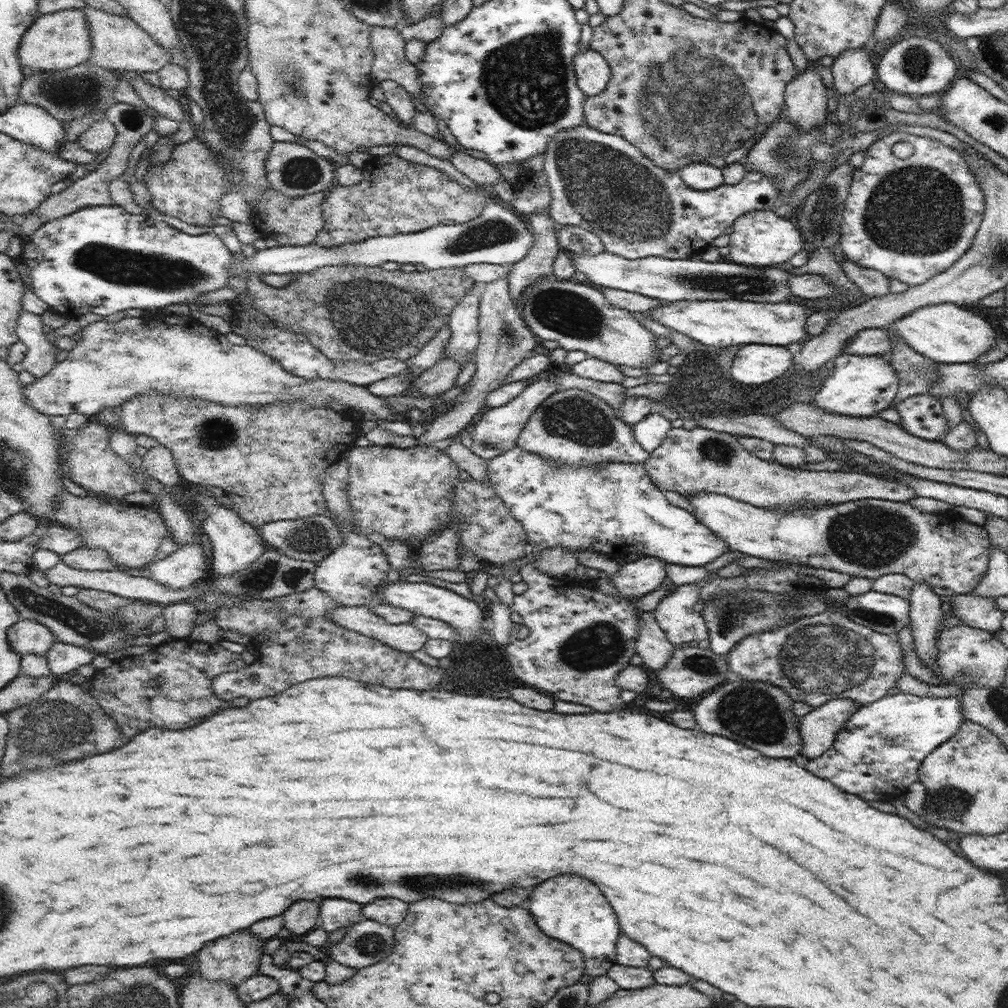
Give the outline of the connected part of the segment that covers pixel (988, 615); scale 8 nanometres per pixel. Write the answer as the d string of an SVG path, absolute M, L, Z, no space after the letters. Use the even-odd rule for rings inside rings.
M959 594L949 598L951 610L955 610L955 616L963 624L995 634L997 630L1001 630L1005 610L997 610L993 600L995 600L993 596L977 596L977 594Z

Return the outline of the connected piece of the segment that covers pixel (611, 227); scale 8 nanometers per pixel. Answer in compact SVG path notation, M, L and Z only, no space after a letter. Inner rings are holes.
M587 124L575 126L555 134L545 148L543 172L547 178L551 202L547 216L555 224L577 226L601 240L605 252L637 260L637 258L699 258L701 252L713 246L713 240L721 234L727 234L737 218L755 210L775 210L779 206L777 184L767 180L763 174L747 172L741 182L735 186L721 184L713 190L691 190L679 178L679 172L667 172L657 166L633 144L615 134L603 134Z

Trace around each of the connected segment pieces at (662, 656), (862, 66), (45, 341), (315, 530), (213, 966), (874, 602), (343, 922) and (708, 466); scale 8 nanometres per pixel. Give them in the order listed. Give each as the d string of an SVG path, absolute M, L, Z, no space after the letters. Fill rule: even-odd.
M653 612L641 614L635 638L635 652L641 658L641 664L653 672L661 672L667 666L673 650L675 648L659 628L655 614Z
M863 48L845 50L839 58L833 58L833 90L837 94L853 94L859 86L873 80L875 62Z
M21 312L19 318L19 328L17 328L21 342L27 344L29 352L25 356L25 370L35 376L35 380L45 378L47 374L51 374L59 362L57 362L57 354L59 348L55 346L49 328L45 326L43 316L31 314L31 312Z
M313 514L309 518L299 518L299 520L269 522L259 528L259 534L271 546L271 550L277 550L279 554L285 554L295 560L309 560L309 562L325 560L335 548L339 548L345 542L345 536L339 532L337 524L323 514Z
M239 930L229 936L217 938L217 942L209 942L209 946L201 948L201 954L197 954L199 974L207 980L225 980L237 986L259 972L259 958L263 956L263 946L265 946L265 940L253 936L247 930Z
M825 588L821 590L801 590L799 594L793 596L793 600L789 602L787 594L773 594L773 592L765 592L765 590L739 590L739 592L729 592L729 594L721 594L721 596L713 596L707 602L703 602L703 620L705 620L705 628L709 632L709 650L715 652L717 656L729 656L729 652L733 650L733 646L737 646L737 642L741 642L743 638L747 638L749 634L757 634L763 630L773 630L781 624L791 622L793 618L807 618L807 616L815 616L815 614L823 614L829 608L835 608L839 614L843 614L845 618L849 618L855 624L867 626L879 634L889 634L893 640L897 640L897 632L901 628L909 628L909 600L895 596L895 594L881 594L875 590L869 590L865 594L859 596L847 596L843 594L841 600L829 600Z
M325 898L319 904L319 918L323 922L321 930L325 932L335 932L339 928L347 928L357 924L357 920L361 920L363 906L355 904L355 902L347 902L347 900L337 900L337 898Z
M671 428L659 446L653 450L643 464L647 476L653 484L665 492L679 492L687 498L695 494L723 494L741 502L747 502L757 508L773 510L789 504L841 504L853 500L869 500L879 498L887 502L909 502L917 498L911 486L905 486L901 480L895 478L881 478L881 476L867 476L867 472L851 470L851 472L811 472L811 470L797 470L787 468L777 462L765 462L749 454L739 442L735 434L715 432L707 428Z

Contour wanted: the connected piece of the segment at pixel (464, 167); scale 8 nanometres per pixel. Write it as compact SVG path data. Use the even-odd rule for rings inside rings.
M441 134L437 140L453 144L455 152L451 154L449 162L455 166L457 172L461 172L463 176L467 176L477 188L481 188L481 186L491 186L493 188L493 184L497 184L497 182L503 180L503 176L497 172L497 168L491 162L479 160L479 158L473 158L473 156L467 156L463 152L459 152L459 146L455 142L451 142L445 134Z

